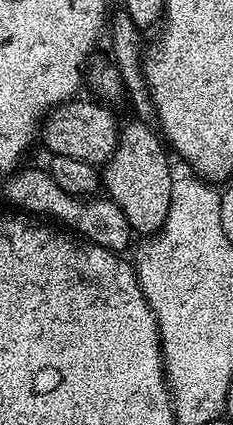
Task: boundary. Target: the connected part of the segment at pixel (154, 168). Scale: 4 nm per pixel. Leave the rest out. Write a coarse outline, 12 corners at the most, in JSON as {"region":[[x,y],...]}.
{"region":[[121,124],[101,168],[105,194],[149,237],[166,220],[176,175],[155,128]]}

